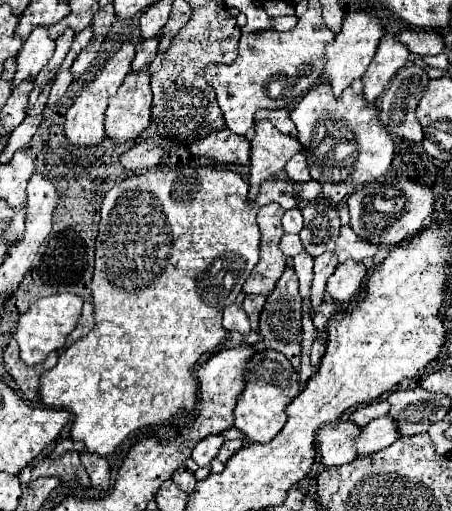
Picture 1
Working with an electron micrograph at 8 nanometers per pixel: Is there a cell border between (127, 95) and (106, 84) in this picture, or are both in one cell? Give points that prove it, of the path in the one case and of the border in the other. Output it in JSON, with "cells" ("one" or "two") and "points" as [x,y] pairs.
{"cells":"two","points":[[106,136],[104,120],[109,99],[118,91],[121,83],[123,83],[123,79],[131,70]]}

